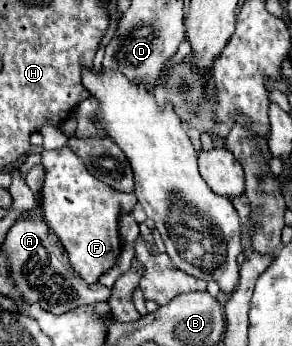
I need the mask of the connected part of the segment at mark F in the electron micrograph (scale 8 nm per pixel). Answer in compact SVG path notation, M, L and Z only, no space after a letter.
M68 147L42 151L42 165L46 181L42 187L42 211L52 233L60 237L68 259L80 277L96 283L102 273L116 265L122 243L118 237L118 217L122 211L132 211L136 205L134 193L118 193L106 183L98 181L84 165L84 161Z

